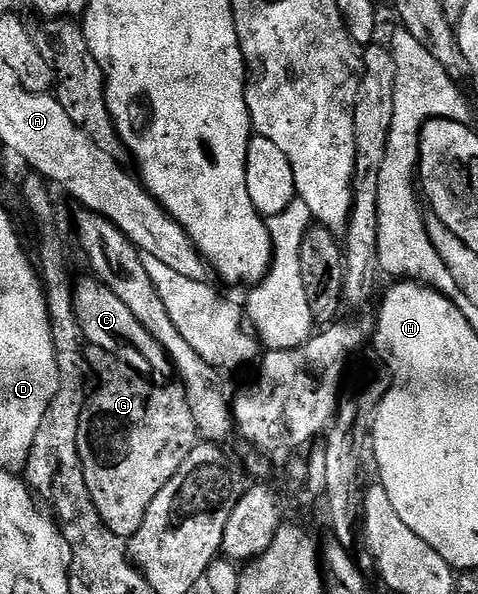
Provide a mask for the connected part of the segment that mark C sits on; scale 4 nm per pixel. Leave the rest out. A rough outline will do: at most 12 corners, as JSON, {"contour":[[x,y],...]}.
{"contour":[[93,276],[73,283],[83,339],[131,346],[162,377],[174,363],[160,340]]}

